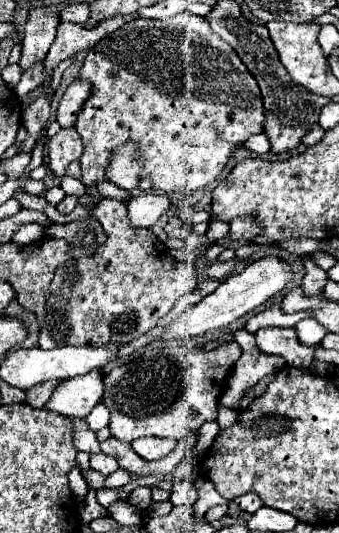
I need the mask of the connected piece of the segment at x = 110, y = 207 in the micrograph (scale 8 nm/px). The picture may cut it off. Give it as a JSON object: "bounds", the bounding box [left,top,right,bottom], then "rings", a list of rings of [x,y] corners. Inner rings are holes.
{"bounds":[39,199,199,349],"rings":[[[101,199],[93,209],[93,217],[105,229],[105,245],[93,257],[69,259],[57,269],[51,281],[45,327],[39,335],[41,349],[63,345],[101,347],[111,341],[129,343],[153,329],[179,297],[199,281],[197,265],[173,259],[169,249],[149,229],[129,225],[123,201]]]}

